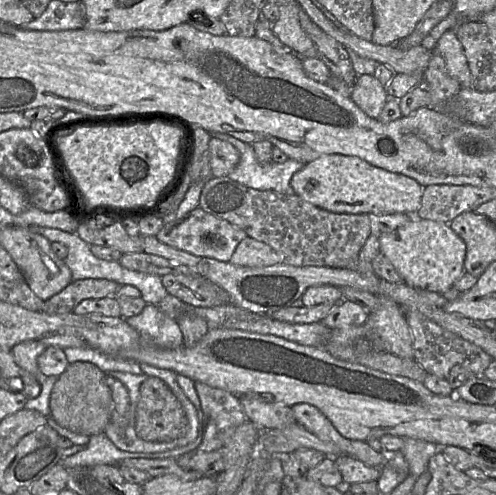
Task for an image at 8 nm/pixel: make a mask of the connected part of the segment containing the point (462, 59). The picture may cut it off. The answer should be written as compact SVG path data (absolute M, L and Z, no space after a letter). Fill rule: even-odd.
M448 30L441 35L433 53L444 59L447 72L459 82L461 88L473 88L467 60L454 31Z

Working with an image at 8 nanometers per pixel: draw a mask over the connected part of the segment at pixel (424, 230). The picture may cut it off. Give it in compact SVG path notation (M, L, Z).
M413 214L406 224L379 237L379 242L380 252L391 261L404 283L413 288L442 294L449 290L465 272L466 244L447 223L420 219Z

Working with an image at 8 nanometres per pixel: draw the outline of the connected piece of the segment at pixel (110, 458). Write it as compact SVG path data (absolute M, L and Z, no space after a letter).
M198 414L199 427L196 439L187 444L186 446L177 447L171 450L163 452L145 453L145 452L128 452L117 448L113 442L105 434L96 434L89 437L88 443L84 446L81 451L76 452L70 456L63 458L60 464L66 468L73 468L77 466L89 466L89 465L101 465L101 464L119 464L120 461L125 459L166 459L166 458L178 458L198 448L204 436L204 418L202 424L200 424L200 418Z

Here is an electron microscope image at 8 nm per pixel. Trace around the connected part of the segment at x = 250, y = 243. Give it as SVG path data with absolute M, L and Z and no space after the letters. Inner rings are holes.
M246 237L237 245L230 263L246 267L265 267L280 263L280 256L269 245Z

